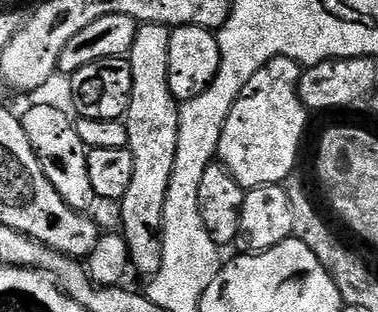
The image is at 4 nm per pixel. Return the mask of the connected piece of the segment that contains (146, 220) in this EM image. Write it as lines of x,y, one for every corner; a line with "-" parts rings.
140,24
136,30
134,46
128,51
126,59
130,62
130,70
134,78
132,97
128,107
126,123
128,125
128,149
134,158
134,175
126,194
119,200
119,231
128,247
128,259
131,267
136,268
145,278
155,276
160,269
162,252
160,237
164,225
164,202
166,190
170,184
170,174
174,172
174,154
178,152
178,114
180,109
177,100
170,94
170,86
166,82
166,61
170,55
170,34
172,29
167,24

